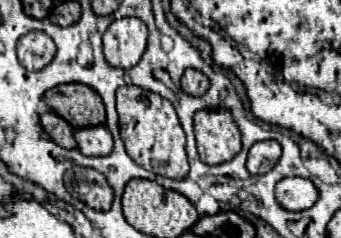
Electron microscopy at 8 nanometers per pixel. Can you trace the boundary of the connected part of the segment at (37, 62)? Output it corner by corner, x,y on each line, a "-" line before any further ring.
28,32
18,40
18,60
26,70
42,70
54,56
56,44
44,32

